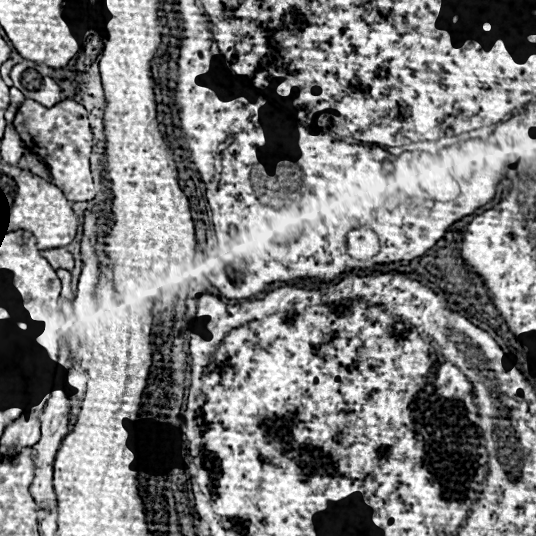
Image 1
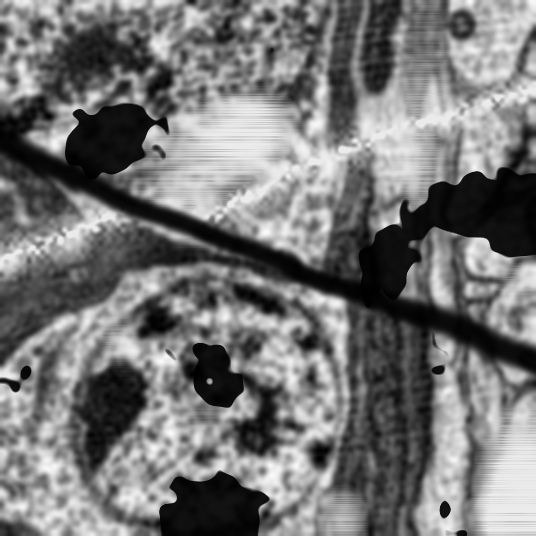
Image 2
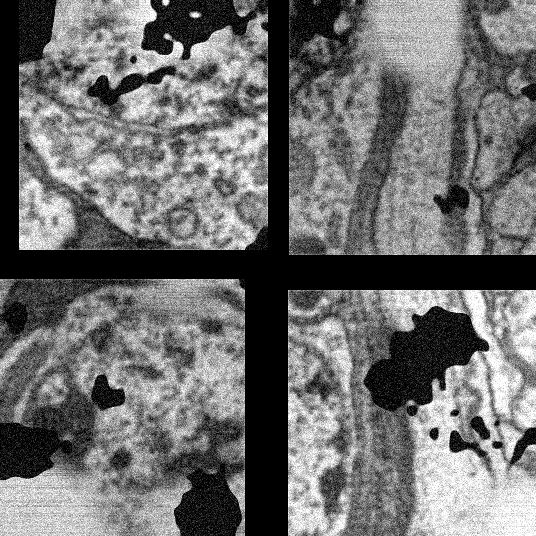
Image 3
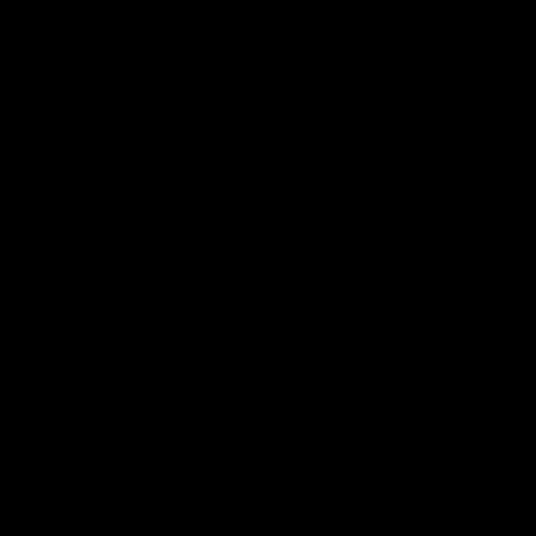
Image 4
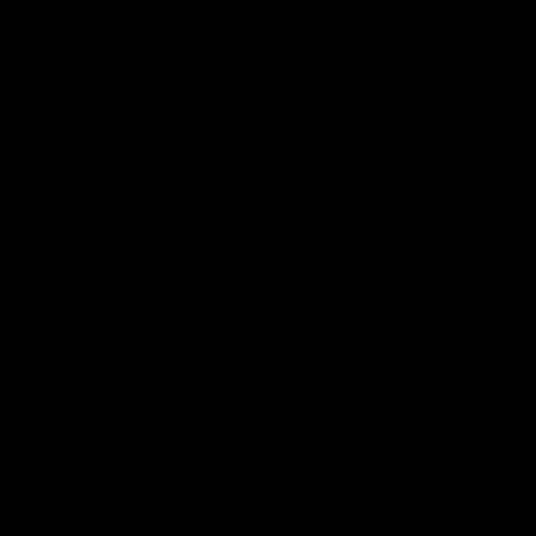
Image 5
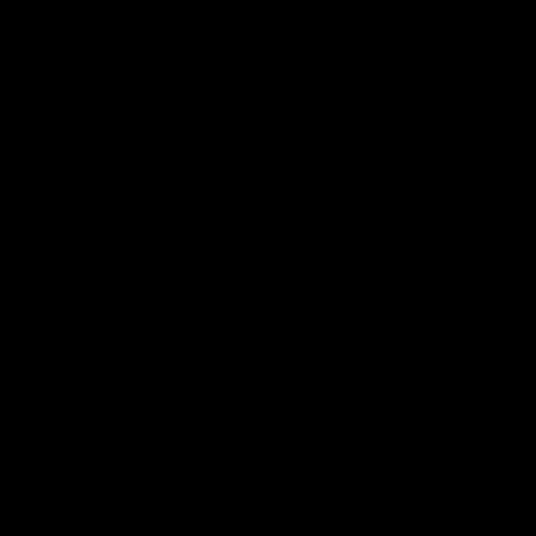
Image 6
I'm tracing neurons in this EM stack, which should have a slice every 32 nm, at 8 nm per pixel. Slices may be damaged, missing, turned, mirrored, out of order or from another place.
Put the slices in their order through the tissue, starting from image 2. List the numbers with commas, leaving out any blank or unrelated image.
2, 3, 1

